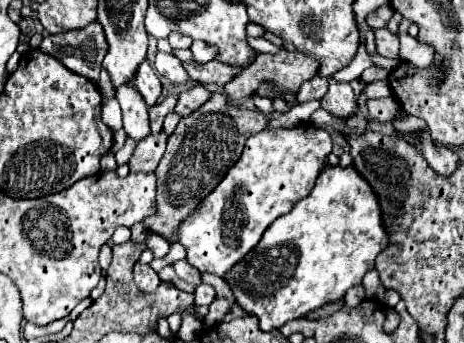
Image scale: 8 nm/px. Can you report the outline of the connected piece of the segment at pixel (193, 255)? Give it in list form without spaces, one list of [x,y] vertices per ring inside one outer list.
[[[311,124],[273,128],[249,136],[243,154],[231,172],[227,172],[217,188],[201,200],[197,210],[179,224],[177,234],[179,244],[187,250],[185,260],[199,272],[223,276],[231,264],[237,264],[251,252],[275,218],[287,214],[297,200],[313,190],[329,154],[329,134]]]

